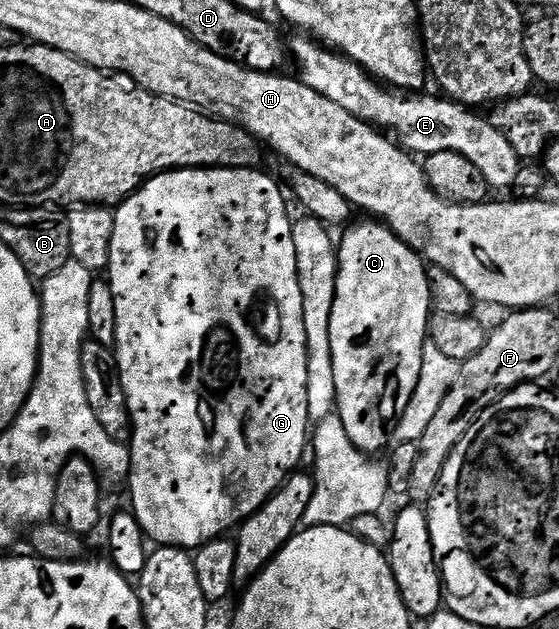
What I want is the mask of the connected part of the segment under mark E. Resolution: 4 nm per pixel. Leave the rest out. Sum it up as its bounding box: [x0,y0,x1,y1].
[289,37,521,188]

